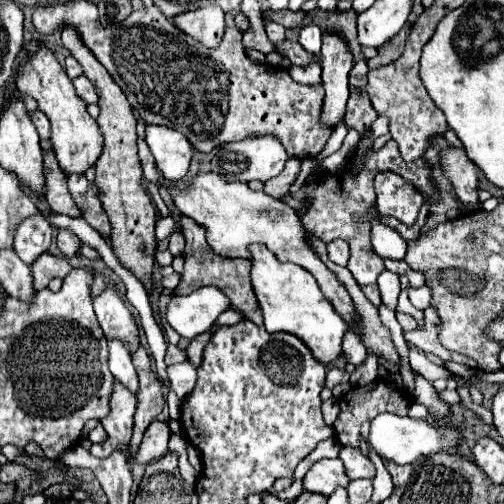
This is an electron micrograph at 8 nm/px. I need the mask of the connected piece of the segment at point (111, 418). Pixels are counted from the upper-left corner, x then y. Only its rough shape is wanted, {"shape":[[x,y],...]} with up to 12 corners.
{"shape":[[114,384],[112,410],[102,420],[108,438],[90,452],[130,454],[136,398]]}

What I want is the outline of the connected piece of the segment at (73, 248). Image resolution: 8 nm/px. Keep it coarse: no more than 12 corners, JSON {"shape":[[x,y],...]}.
{"shape":[[58,232],[56,242],[64,256],[74,256],[80,240],[74,232]]}

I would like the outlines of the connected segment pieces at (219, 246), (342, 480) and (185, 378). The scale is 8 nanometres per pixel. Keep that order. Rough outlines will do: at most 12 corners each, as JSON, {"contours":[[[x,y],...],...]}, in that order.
{"contours":[[[198,174],[170,190],[224,258],[264,244],[312,272],[348,326],[354,302],[284,202]],[[340,458],[320,460],[304,476],[304,490],[334,494],[350,478]],[[190,360],[168,366],[172,390],[182,400],[196,386]]]}

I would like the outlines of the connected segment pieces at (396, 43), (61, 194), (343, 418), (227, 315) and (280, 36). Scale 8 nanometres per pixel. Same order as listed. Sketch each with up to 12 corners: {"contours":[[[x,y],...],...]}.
{"contours":[[[410,24],[378,50],[378,56],[368,60],[370,68],[386,66],[402,54],[410,34]],[[44,154],[46,202],[54,212],[80,218],[66,174]],[[384,380],[354,386],[334,422],[342,446],[358,446],[360,426],[380,412],[404,414],[412,400]],[[230,308],[212,326],[214,332],[218,326],[232,326],[242,322],[244,316],[240,310]],[[276,22],[266,24],[266,34],[272,42],[282,42],[284,26]]]}

